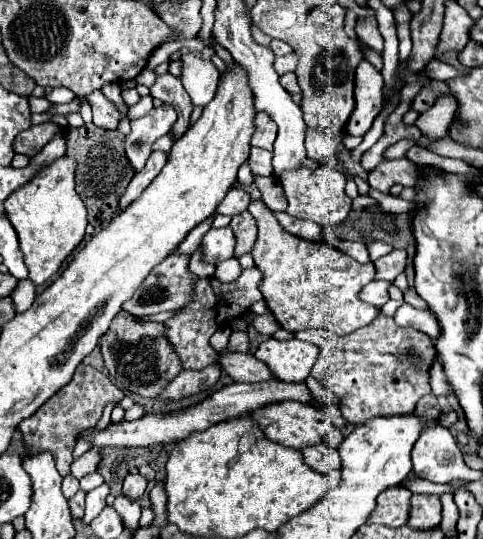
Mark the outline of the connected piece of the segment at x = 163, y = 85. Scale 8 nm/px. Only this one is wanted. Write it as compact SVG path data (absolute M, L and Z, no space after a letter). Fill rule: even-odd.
M172 73L158 75L156 83L150 87L150 95L156 99L162 99L164 103L168 103L176 109L178 121L174 123L172 131L176 137L184 135L184 131L190 127L188 117L192 113L192 105L190 105L190 97L186 95L186 89L182 87L182 79Z

